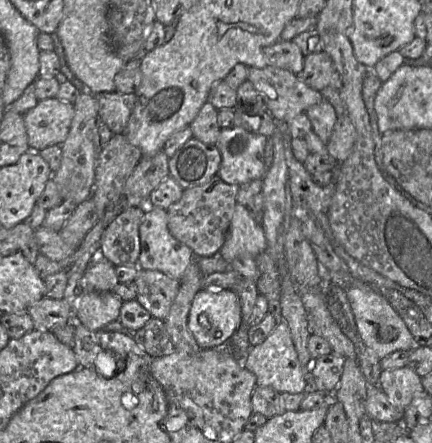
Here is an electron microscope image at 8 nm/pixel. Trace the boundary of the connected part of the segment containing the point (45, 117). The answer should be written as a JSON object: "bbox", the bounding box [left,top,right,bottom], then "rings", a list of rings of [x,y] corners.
{"bbox":[24,98,74,152],"rings":[[[58,98],[39,101],[24,115],[29,151],[39,152],[49,146],[61,145],[70,129],[74,106]]]}

